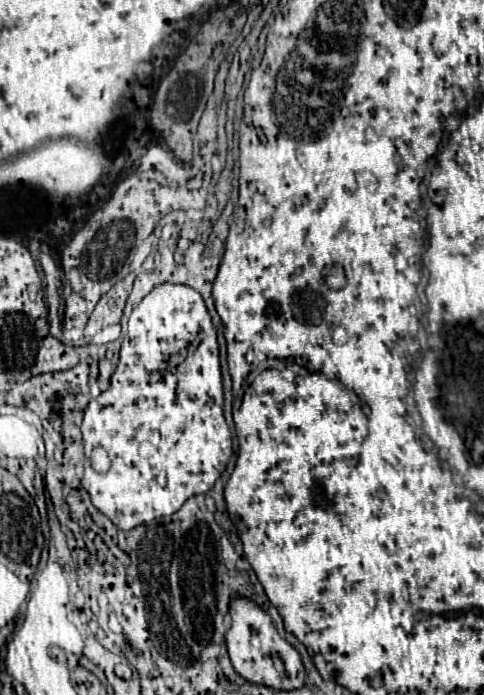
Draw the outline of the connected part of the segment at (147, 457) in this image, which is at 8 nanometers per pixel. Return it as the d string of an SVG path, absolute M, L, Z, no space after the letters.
M184 284L156 286L130 314L110 388L90 400L84 410L82 436L86 458L92 448L102 446L112 460L106 474L98 474L90 464L84 464L82 486L90 494L92 504L120 530L132 530L160 516L174 514L190 496L206 494L232 457L232 434L224 420L222 404L216 330L202 296Z

